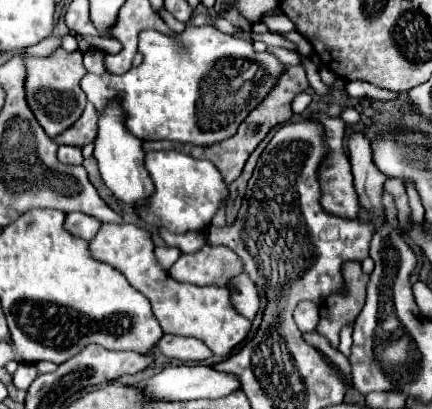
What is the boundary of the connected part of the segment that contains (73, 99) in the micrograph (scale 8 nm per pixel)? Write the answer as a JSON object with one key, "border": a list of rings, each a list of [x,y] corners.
{"border":[[[56,48],[50,56],[22,56],[26,66],[26,102],[50,138],[70,128],[70,124],[74,124],[84,112],[86,94],[80,88],[80,78],[86,74],[86,68],[82,56],[80,50],[66,52],[62,48]]]}

